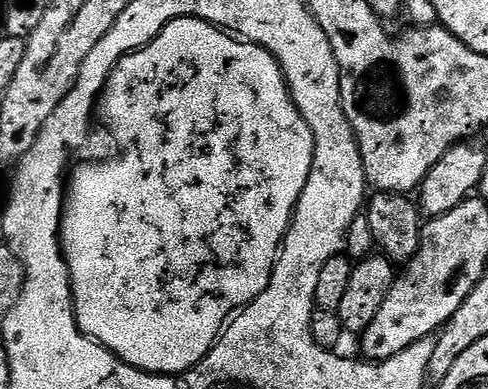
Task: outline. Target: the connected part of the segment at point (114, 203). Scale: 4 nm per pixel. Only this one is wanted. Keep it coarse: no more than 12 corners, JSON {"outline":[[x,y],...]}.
{"outline":[[198,17],[100,94],[82,334],[187,373],[268,287],[312,171],[269,51]]}

